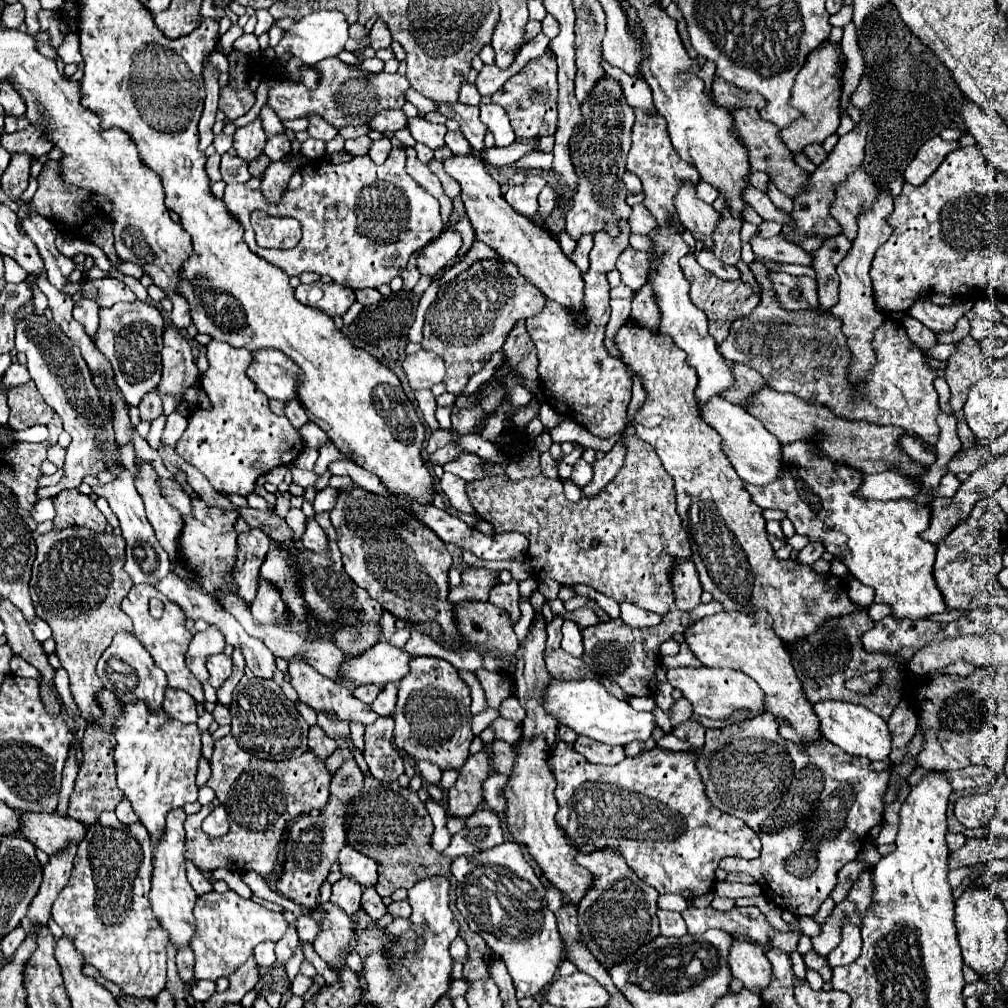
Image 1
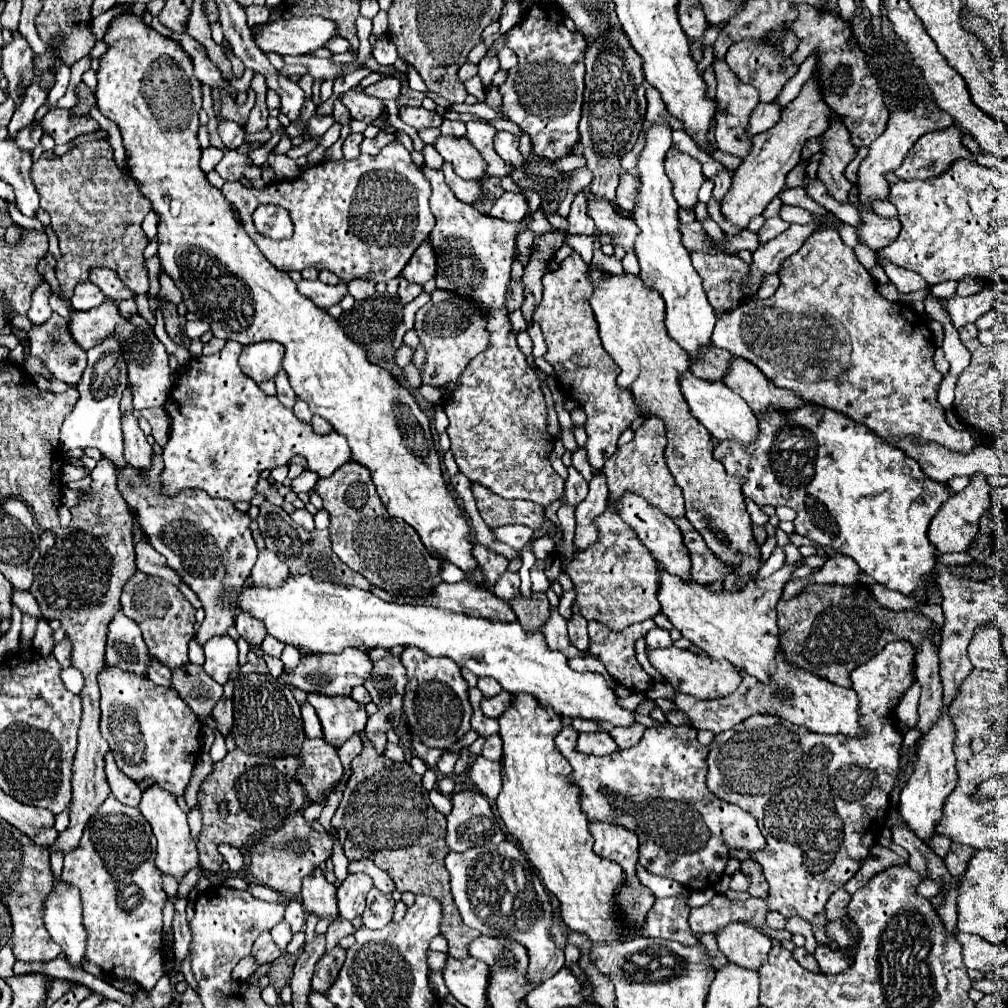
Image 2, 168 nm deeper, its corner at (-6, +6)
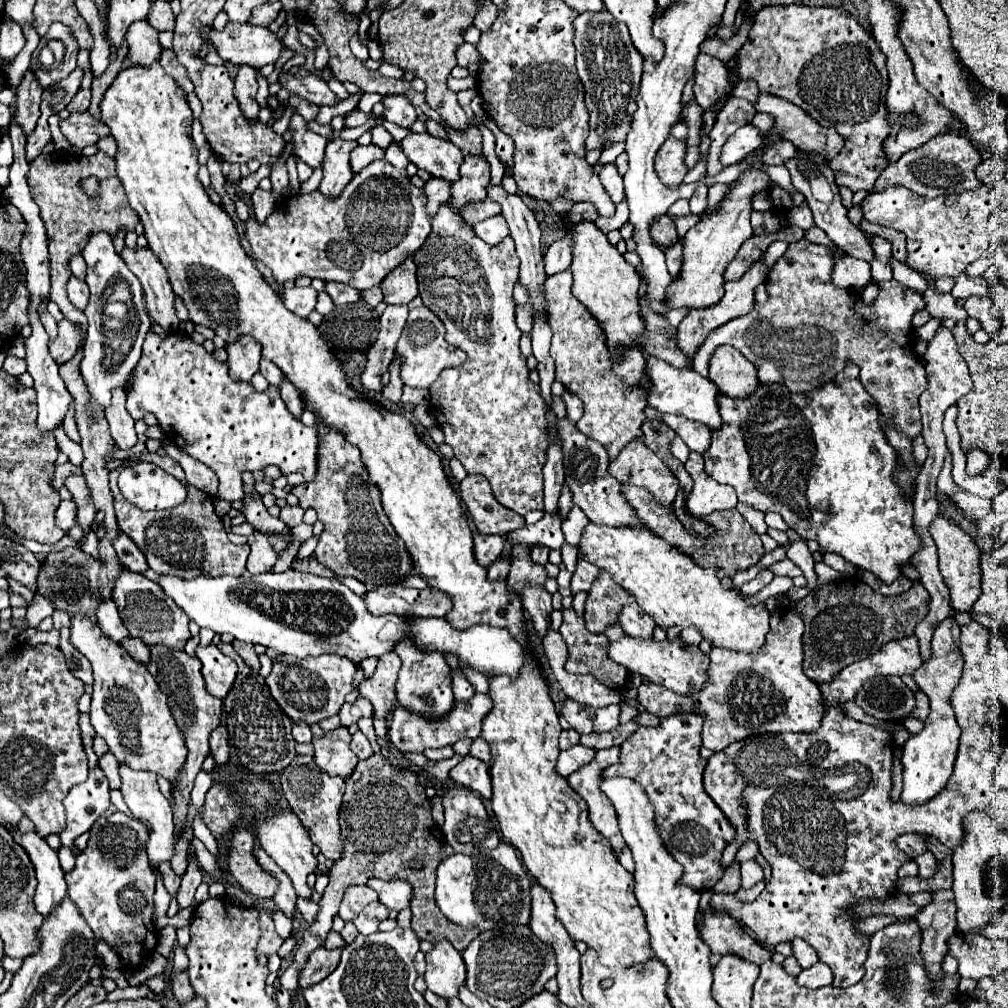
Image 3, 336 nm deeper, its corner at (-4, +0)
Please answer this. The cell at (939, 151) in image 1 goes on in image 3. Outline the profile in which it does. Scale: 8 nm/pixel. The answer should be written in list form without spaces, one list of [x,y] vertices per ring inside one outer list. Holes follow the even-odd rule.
[[[958,132],[940,134],[936,138],[930,138],[924,146],[918,146],[914,150],[904,152],[904,156],[898,162],[888,164],[882,174],[876,180],[876,192],[882,192],[888,186],[904,186],[912,190],[918,196],[936,198],[936,196],[948,196],[948,194],[960,194],[966,190],[978,188],[982,182],[974,176],[976,166],[980,164],[978,150]]]

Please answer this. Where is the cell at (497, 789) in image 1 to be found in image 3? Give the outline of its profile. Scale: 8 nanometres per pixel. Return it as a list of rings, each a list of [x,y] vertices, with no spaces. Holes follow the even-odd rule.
[[[464,756],[462,762],[458,762],[450,770],[450,780],[456,784],[462,784],[474,792],[478,792],[482,798],[490,800],[492,796],[492,786],[488,782],[488,764],[474,758],[474,756]]]

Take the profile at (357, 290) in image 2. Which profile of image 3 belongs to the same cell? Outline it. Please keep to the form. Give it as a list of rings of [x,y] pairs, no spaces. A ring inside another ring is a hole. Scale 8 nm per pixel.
[[[326,282],[326,294],[332,298],[332,302],[336,306],[344,306],[344,304],[354,304],[360,300],[360,292],[348,284],[340,284],[340,282]]]

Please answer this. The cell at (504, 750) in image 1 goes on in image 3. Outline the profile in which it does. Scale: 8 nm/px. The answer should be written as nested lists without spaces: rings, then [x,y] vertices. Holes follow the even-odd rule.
[[[476,738],[470,746],[470,754],[476,756],[478,760],[484,760],[484,762],[490,762],[490,750],[486,746],[486,742],[482,738]]]

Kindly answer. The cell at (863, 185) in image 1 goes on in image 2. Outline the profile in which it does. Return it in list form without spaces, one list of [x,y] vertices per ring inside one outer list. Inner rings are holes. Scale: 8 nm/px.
[[[836,118],[830,122],[830,128],[822,134],[822,148],[826,150],[826,154],[820,160],[818,180],[826,184],[828,194],[834,200],[846,204],[850,192],[854,190],[854,184],[846,178],[844,168],[856,158],[858,148],[852,144],[846,126],[838,124]]]

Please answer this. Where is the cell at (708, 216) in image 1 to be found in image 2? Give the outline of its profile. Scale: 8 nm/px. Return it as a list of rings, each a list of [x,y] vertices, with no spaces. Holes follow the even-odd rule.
[[[670,148],[664,166],[668,178],[674,184],[674,198],[678,206],[684,210],[694,210],[698,204],[698,188],[704,182],[700,162],[678,152],[676,148]]]

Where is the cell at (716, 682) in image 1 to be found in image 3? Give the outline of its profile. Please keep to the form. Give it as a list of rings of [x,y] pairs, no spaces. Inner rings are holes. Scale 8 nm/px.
[[[622,636],[616,642],[608,644],[608,658],[614,660],[616,664],[624,666],[632,674],[640,674],[648,678],[652,684],[664,686],[674,690],[676,694],[694,694],[708,682],[706,670],[708,670],[708,656],[698,648],[698,646],[686,646],[680,636],[674,640],[654,640],[654,638],[632,638],[632,636]]]

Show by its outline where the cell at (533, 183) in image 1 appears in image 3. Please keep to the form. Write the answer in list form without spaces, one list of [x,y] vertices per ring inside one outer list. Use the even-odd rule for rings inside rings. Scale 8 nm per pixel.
[[[496,216],[496,218],[490,218],[490,220],[478,222],[474,226],[474,234],[478,238],[482,238],[484,242],[488,242],[490,246],[496,246],[508,236],[508,224],[504,222],[504,216]]]

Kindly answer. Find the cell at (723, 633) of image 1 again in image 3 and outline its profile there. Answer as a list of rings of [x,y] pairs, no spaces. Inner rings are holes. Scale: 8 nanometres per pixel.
[[[590,522],[582,532],[578,550],[584,560],[612,574],[612,580],[630,592],[638,606],[664,630],[672,626],[694,626],[714,646],[740,652],[758,650],[766,640],[770,612],[766,612],[764,604],[746,606],[736,590],[722,590],[720,578],[712,570],[700,568],[680,548],[654,536],[646,528],[598,526]]]

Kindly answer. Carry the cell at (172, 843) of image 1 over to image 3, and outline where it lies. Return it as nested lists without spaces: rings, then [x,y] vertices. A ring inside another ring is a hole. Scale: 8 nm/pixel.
[[[120,762],[118,764],[120,768],[120,792],[124,796],[124,802],[128,804],[130,812],[134,814],[134,818],[144,818],[150,822],[152,826],[152,832],[150,832],[150,838],[146,842],[146,852],[148,852],[148,858],[154,860],[154,862],[164,862],[164,860],[170,860],[172,856],[172,848],[174,848],[174,822],[172,822],[172,806],[168,802],[168,798],[160,792],[158,788],[158,782],[156,782],[156,774],[152,772],[146,772],[146,770],[132,770],[128,764]]]

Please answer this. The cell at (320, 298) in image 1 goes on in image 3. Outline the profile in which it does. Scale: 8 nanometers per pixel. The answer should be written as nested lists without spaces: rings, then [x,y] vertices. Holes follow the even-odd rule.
[[[312,286],[308,288],[286,288],[284,294],[282,294],[282,300],[284,300],[284,306],[294,312],[296,316],[300,318],[308,318],[308,314],[314,310],[316,306],[316,290]]]

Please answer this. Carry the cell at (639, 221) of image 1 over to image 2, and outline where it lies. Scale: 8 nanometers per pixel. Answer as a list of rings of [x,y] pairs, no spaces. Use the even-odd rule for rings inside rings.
[[[628,172],[622,174],[622,182],[616,190],[616,202],[622,210],[626,212],[632,212],[634,206],[636,206],[636,198],[638,198],[638,180],[634,176],[630,176]]]

